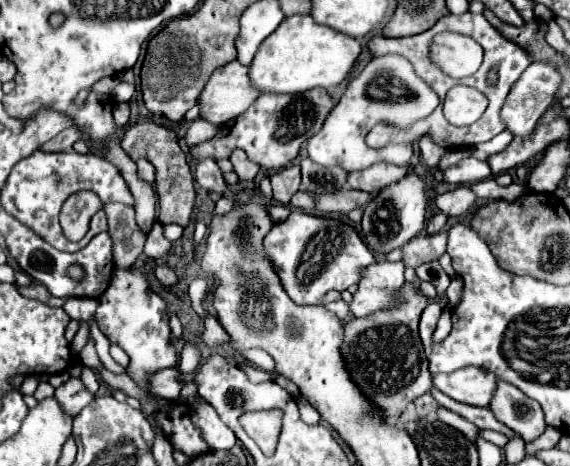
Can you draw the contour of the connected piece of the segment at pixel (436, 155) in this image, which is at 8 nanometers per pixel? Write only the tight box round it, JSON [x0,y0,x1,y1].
[419,138,443,168]

